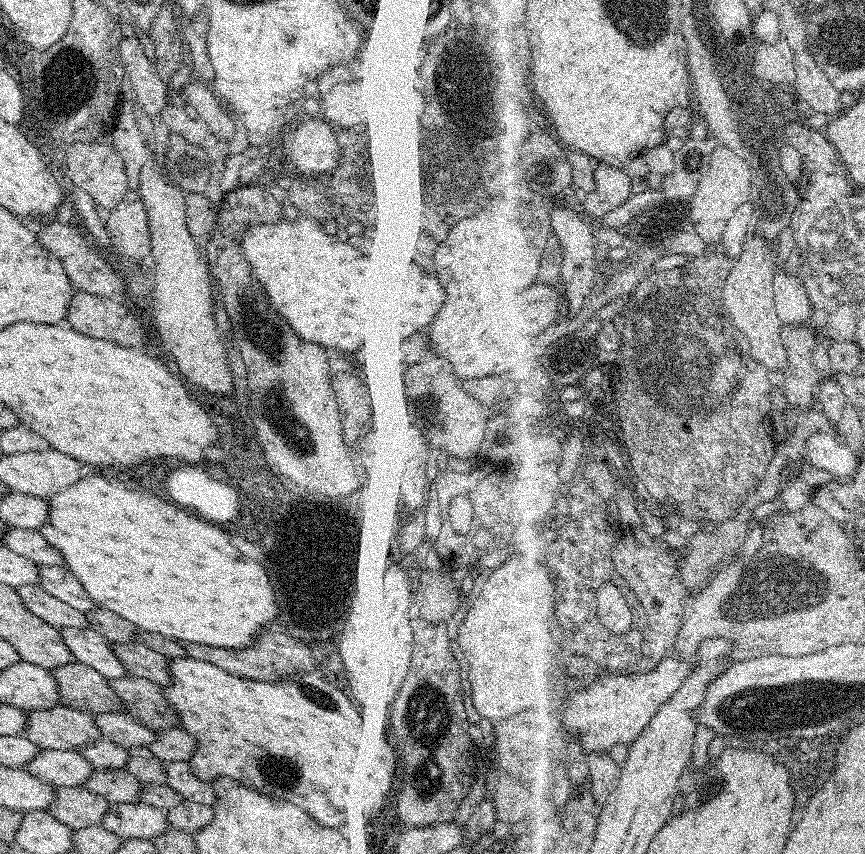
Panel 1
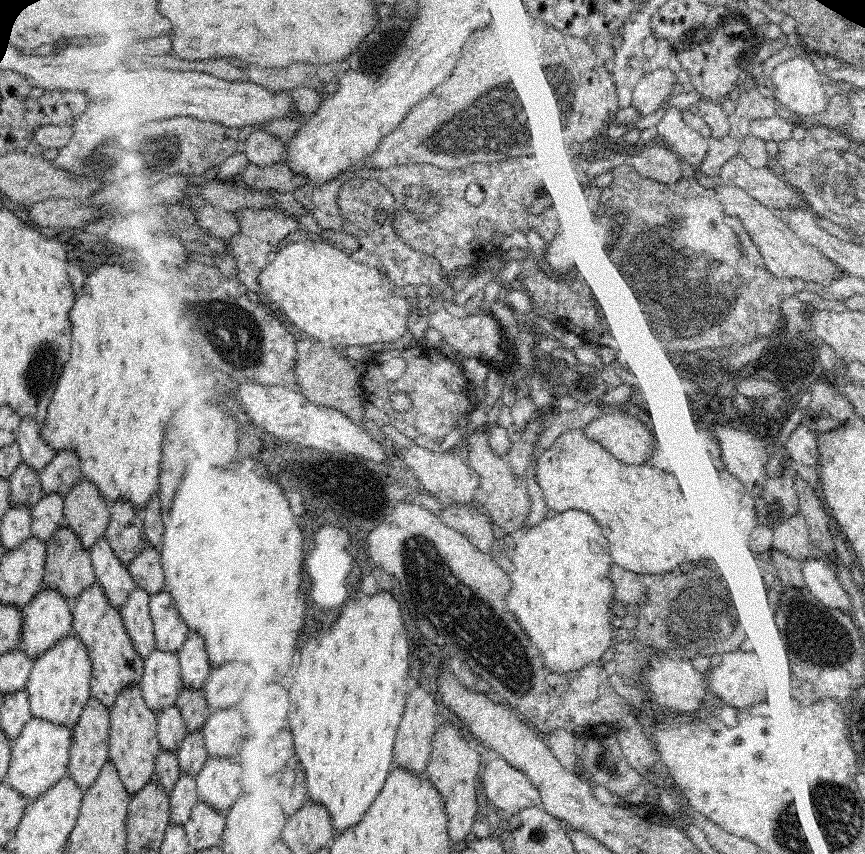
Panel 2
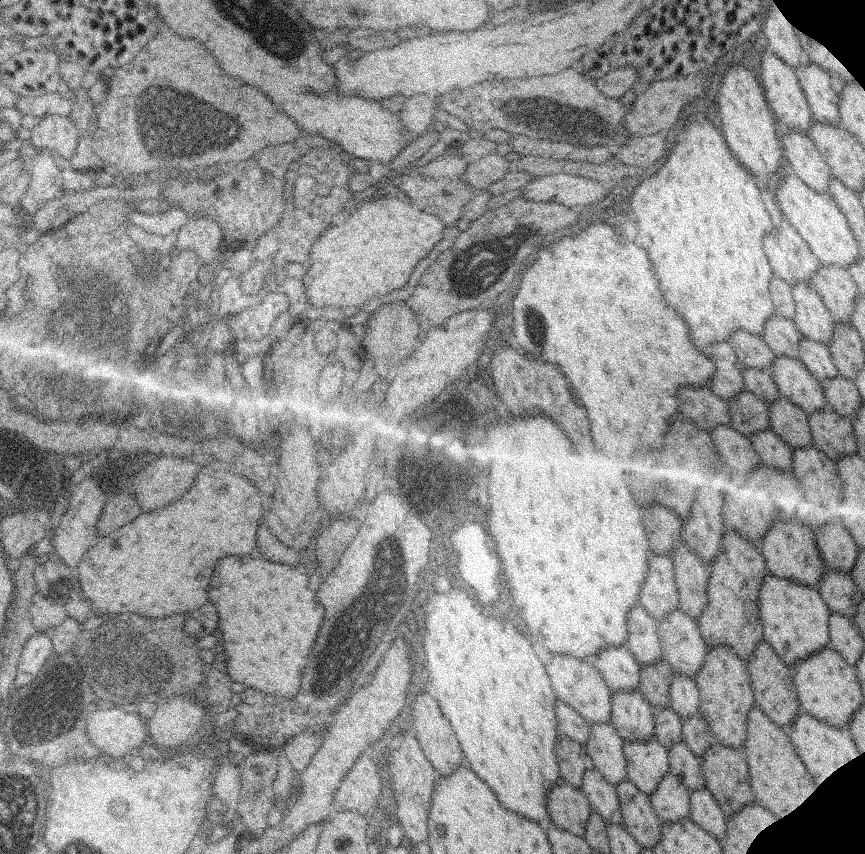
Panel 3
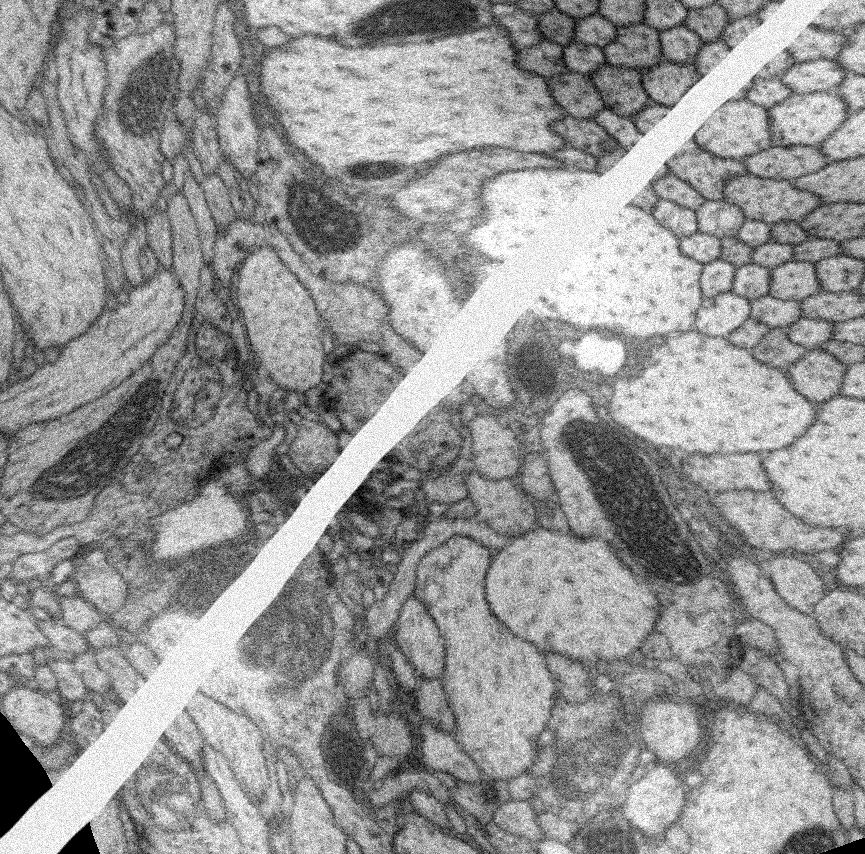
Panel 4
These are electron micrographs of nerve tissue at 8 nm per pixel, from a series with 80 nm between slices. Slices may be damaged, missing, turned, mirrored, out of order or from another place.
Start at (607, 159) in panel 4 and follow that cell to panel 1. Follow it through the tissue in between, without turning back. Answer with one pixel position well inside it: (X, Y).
(114, 627)

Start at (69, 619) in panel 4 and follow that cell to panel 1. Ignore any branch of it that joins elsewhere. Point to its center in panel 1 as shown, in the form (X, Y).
(834, 455)

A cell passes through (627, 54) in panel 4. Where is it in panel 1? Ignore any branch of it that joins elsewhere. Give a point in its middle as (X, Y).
(63, 728)

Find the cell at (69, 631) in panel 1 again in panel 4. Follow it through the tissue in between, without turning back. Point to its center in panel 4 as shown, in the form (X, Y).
(625, 133)

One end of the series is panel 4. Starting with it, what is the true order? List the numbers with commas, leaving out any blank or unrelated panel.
4, 2, 3, 1

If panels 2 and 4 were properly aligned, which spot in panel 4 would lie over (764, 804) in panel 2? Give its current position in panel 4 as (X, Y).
(791, 809)

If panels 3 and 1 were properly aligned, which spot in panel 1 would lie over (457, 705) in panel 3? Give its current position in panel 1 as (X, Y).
(122, 367)

